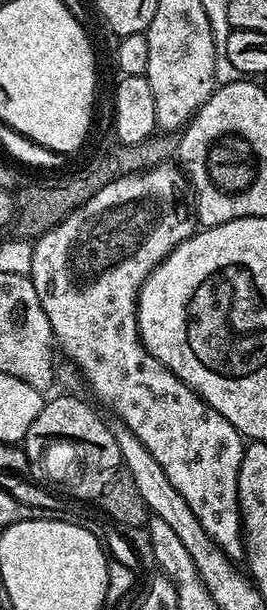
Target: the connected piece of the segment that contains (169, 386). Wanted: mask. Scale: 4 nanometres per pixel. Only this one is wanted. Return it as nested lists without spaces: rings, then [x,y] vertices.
[[[166,163],[145,172],[123,176],[102,186],[102,190],[95,192],[58,226],[35,237],[30,275],[34,290],[38,290],[38,302],[42,302],[46,318],[50,318],[59,351],[63,355],[65,352],[76,363],[77,370],[84,375],[93,394],[113,412],[111,415],[122,421],[136,435],[138,442],[142,442],[142,446],[154,454],[158,466],[166,470],[166,478],[170,478],[174,490],[178,490],[178,494],[186,498],[186,506],[194,510],[194,518],[198,518],[202,530],[210,534],[212,541],[231,560],[239,561],[246,552],[238,500],[245,437],[193,388],[186,386],[169,368],[162,366],[162,362],[150,354],[150,350],[146,350],[136,321],[136,300],[140,296],[140,287],[183,240],[193,235],[193,220],[194,212],[186,195],[186,177],[179,167]]]

